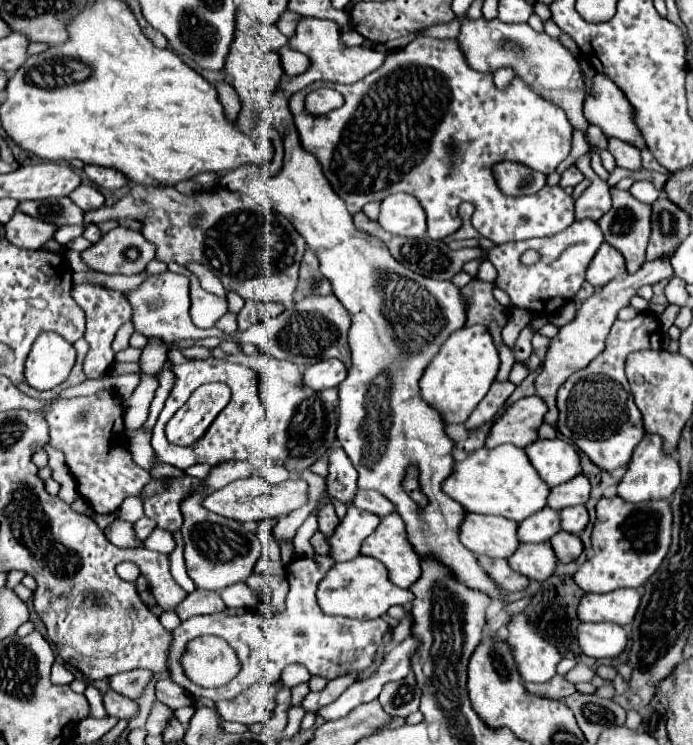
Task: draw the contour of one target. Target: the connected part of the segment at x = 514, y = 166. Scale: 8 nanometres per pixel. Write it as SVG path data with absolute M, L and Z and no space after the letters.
M508 160L494 164L494 178L498 180L500 190L508 196L536 194L546 184L546 174Z

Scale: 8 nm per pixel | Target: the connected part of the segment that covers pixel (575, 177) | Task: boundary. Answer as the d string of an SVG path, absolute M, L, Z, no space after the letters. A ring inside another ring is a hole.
M570 166L564 174L562 174L562 180L560 180L560 186L562 188L566 188L566 186L576 186L576 184L580 184L584 180L584 176L582 176L582 172L576 168L576 166Z

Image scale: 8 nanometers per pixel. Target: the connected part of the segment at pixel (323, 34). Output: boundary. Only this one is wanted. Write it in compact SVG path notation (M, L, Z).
M304 18L298 22L296 26L296 34L290 38L288 46L296 52L302 52L310 58L310 68L304 74L298 74L294 78L282 76L280 80L280 88L290 96L302 88L306 88L308 84L316 82L316 80L326 80L326 82L340 82L340 84L352 84L358 82L360 78L364 78L366 74L374 72L386 58L386 54L376 52L372 48L362 48L362 46L354 46L348 48L338 40L338 26L332 20L318 20L318 18Z

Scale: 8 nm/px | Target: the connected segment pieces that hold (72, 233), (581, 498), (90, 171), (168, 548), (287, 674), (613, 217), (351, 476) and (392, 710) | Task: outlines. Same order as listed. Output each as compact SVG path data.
M62 226L62 228L58 228L58 230L56 230L54 240L56 240L58 244L66 246L72 238L82 236L82 232L84 232L84 226Z
M578 474L576 478L564 482L562 486L552 488L548 506L554 510L562 510L566 506L576 506L576 504L586 504L590 498L590 482L584 474Z
M88 164L86 168L86 174L88 178L96 184L96 186L102 186L102 188L122 188L124 184L128 184L126 176L122 176L122 172L114 170L114 168L104 168L104 166L94 166L94 164Z
M156 528L156 530L150 534L150 538L144 542L144 546L146 546L146 548L152 548L152 550L156 550L156 552L166 552L166 554L170 554L170 552L176 548L176 542L174 542L172 532L164 532L164 530Z
M290 666L290 668L286 668L286 670L282 672L282 684L284 684L286 688L294 688L294 686L304 684L304 682L308 682L308 680L310 680L310 674L308 674L306 668L302 668L302 666Z
M612 188L612 208L596 224L600 226L604 240L622 252L628 272L630 274L638 272L638 268L646 260L646 244L650 238L650 206L636 200L630 192Z
M342 448L330 452L328 460L330 460L330 466L328 466L330 474L326 478L328 492L330 492L332 498L350 506L356 492L358 492L358 484L356 484L358 482L358 472L350 464L350 458L346 456L346 452Z
M414 674L398 682L388 682L382 688L378 700L388 714L408 718L420 706L420 688L416 686Z

